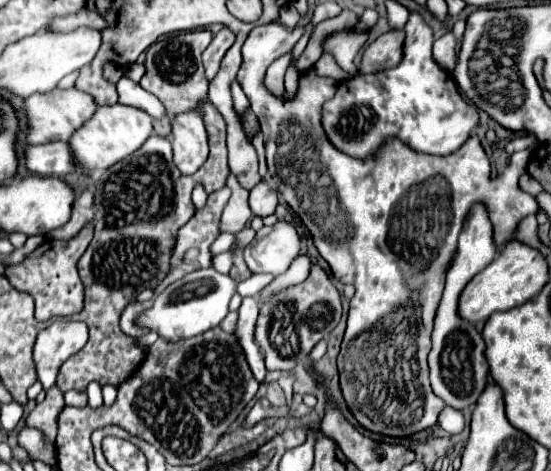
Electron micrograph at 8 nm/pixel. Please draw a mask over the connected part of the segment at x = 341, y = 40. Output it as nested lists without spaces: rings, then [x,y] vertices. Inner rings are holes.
[[[344,29],[344,31],[336,31],[334,35],[328,35],[322,41],[322,49],[324,53],[330,53],[344,71],[353,73],[354,57],[358,55],[358,51],[362,49],[366,41],[368,41],[366,31]]]

